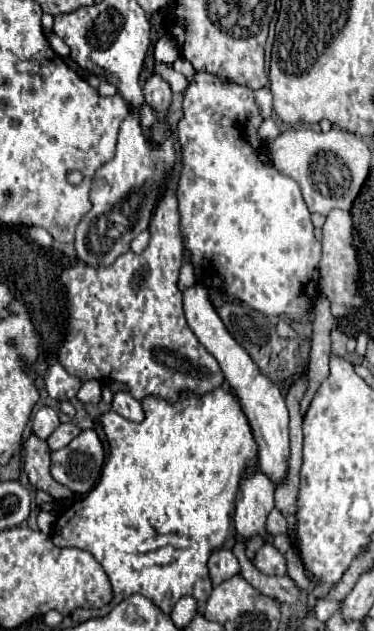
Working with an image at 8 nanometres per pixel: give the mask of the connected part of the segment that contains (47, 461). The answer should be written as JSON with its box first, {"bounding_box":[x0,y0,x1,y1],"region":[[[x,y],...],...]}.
{"bounding_box":[23,435,73,499],"region":[[[31,435],[27,441],[25,441],[24,458],[23,458],[23,470],[27,473],[27,477],[31,477],[31,485],[35,489],[41,489],[49,495],[53,495],[53,499],[71,499],[73,493],[57,483],[51,473],[49,473],[49,467],[51,467],[51,457],[49,457],[49,447],[43,439]]]}

